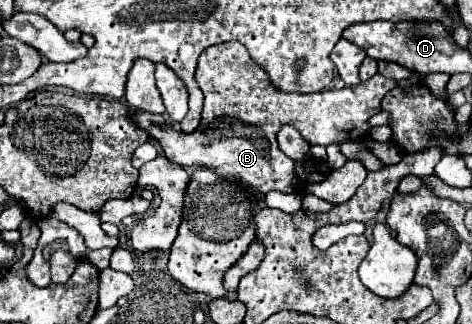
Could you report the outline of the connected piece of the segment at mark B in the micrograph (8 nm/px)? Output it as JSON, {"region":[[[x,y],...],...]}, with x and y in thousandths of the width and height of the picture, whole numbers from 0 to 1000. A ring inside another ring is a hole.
{"region":[[[468,133],[439,145],[417,194],[413,244],[434,293],[426,380],[417,404],[371,404],[350,355],[324,355],[307,343],[286,349],[286,373],[320,423],[337,435],[362,503],[383,515],[434,515],[456,528],[481,559],[506,559],[536,577],[549,596],[595,590],[633,596],[621,497],[595,472],[583,417],[600,380],[629,386],[638,417],[657,448],[695,451],[744,429],[744,404],[756,404],[756,429],[778,423],[778,367],[807,330],[807,306],[828,281],[841,250],[816,244],[803,225],[752,269],[731,262],[722,281],[689,275],[663,293],[600,287],[583,275],[553,207],[544,207],[523,151],[511,133]]]}

